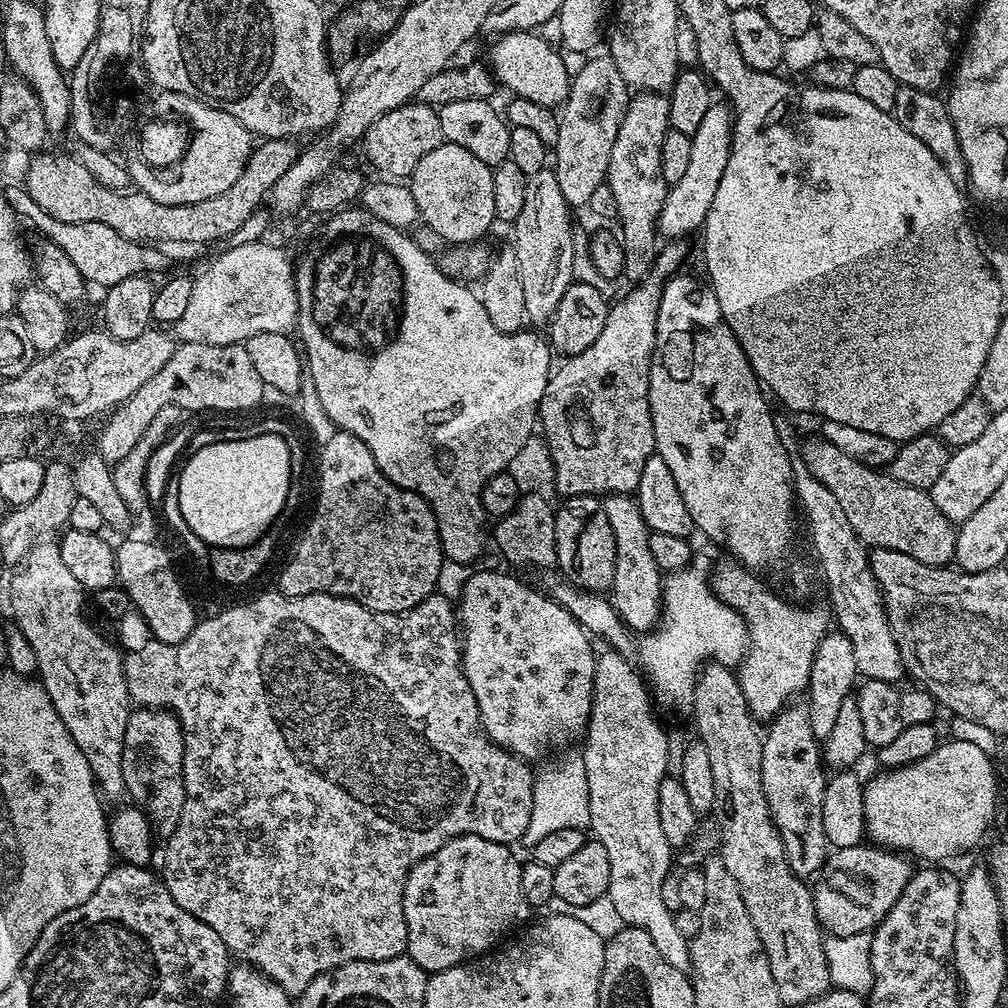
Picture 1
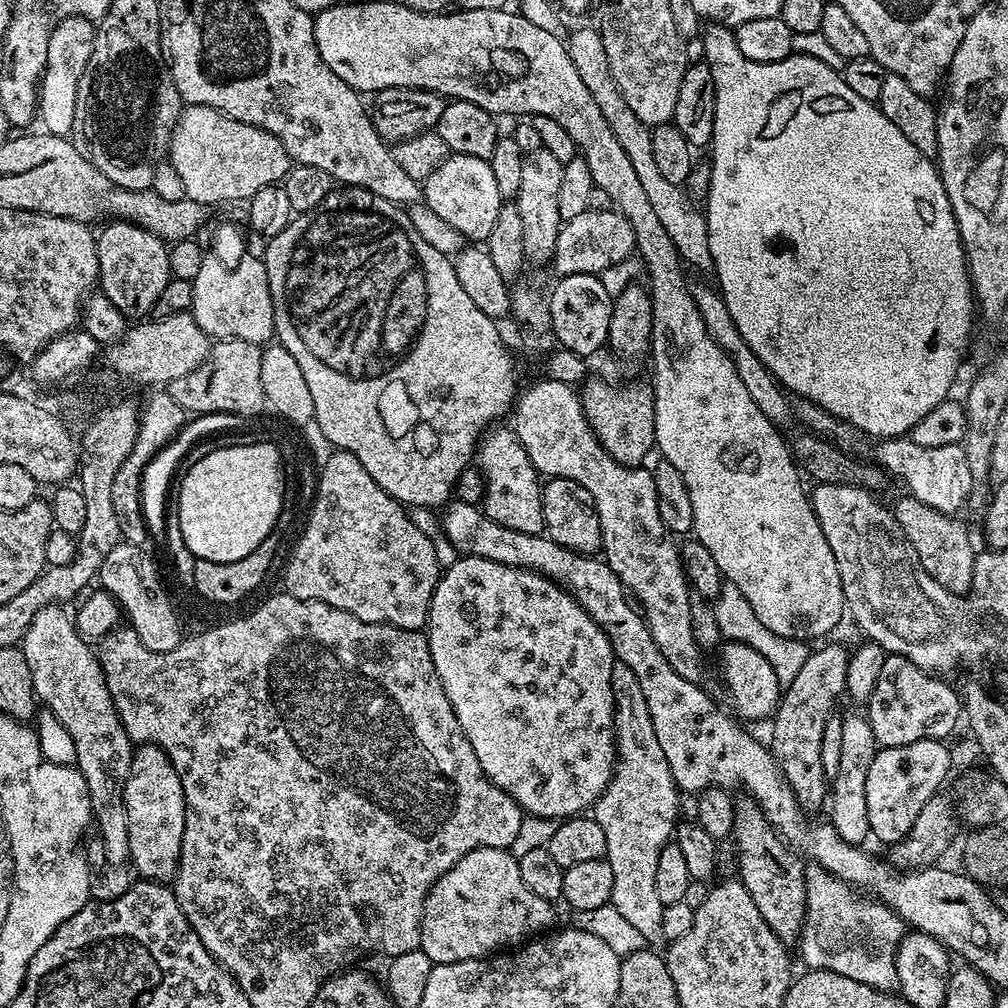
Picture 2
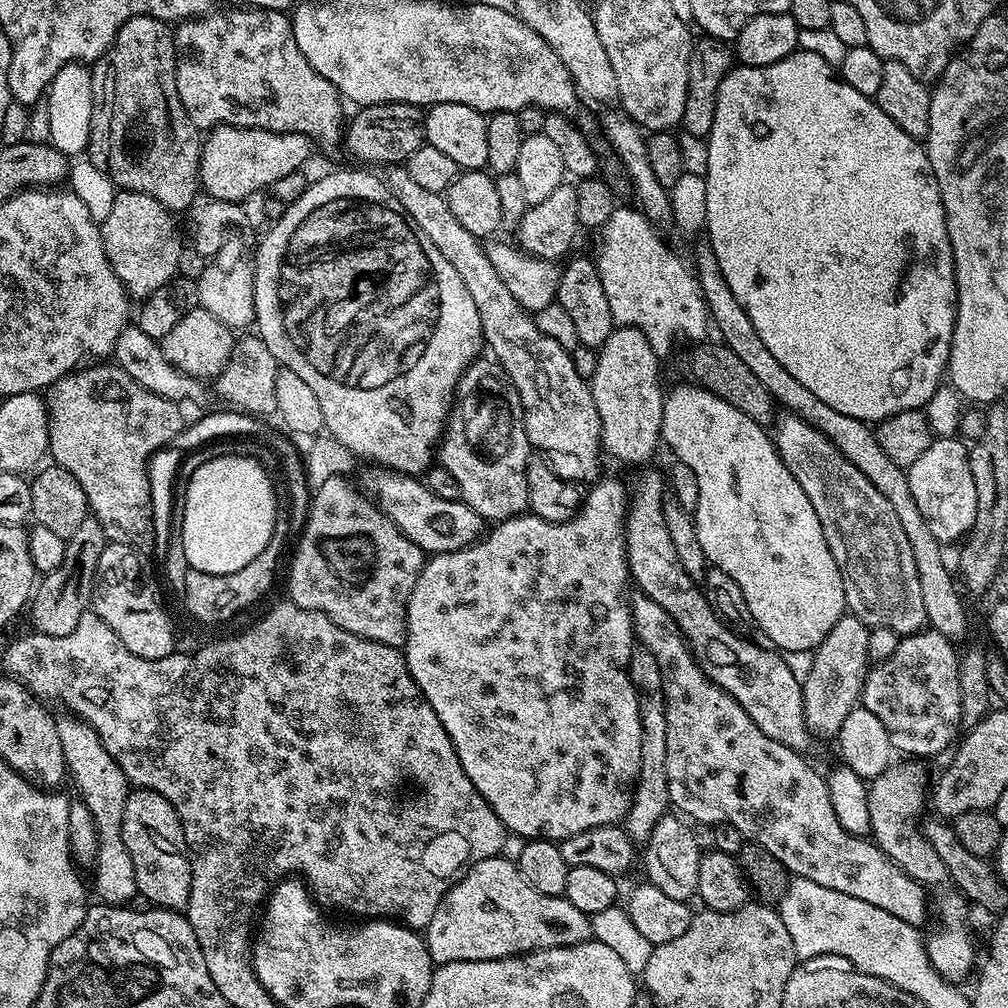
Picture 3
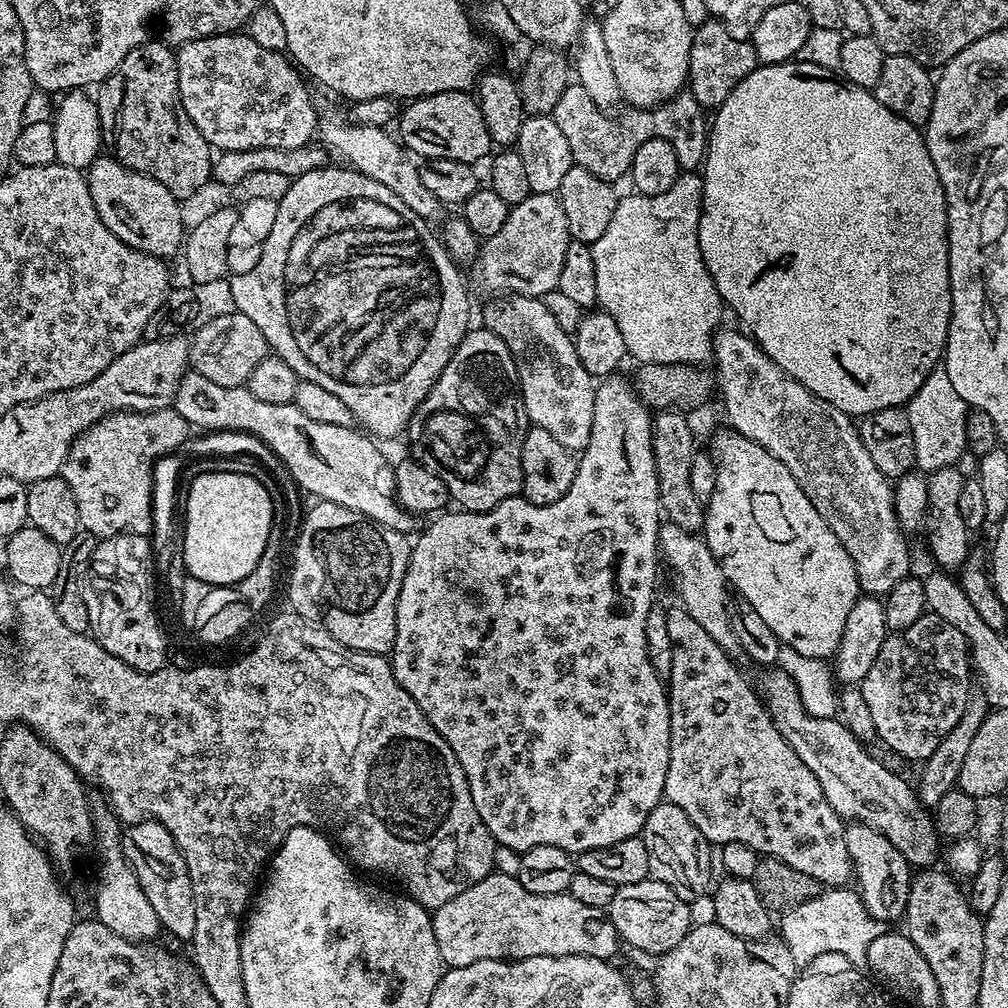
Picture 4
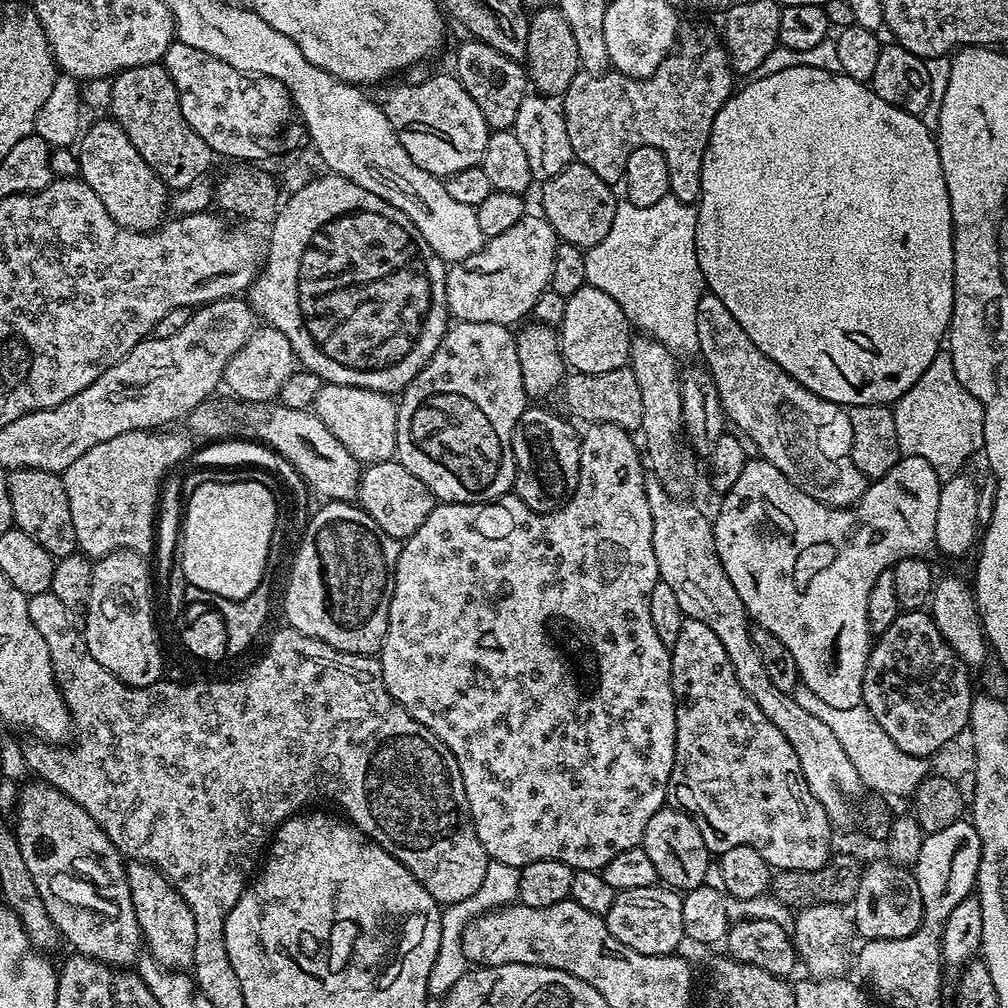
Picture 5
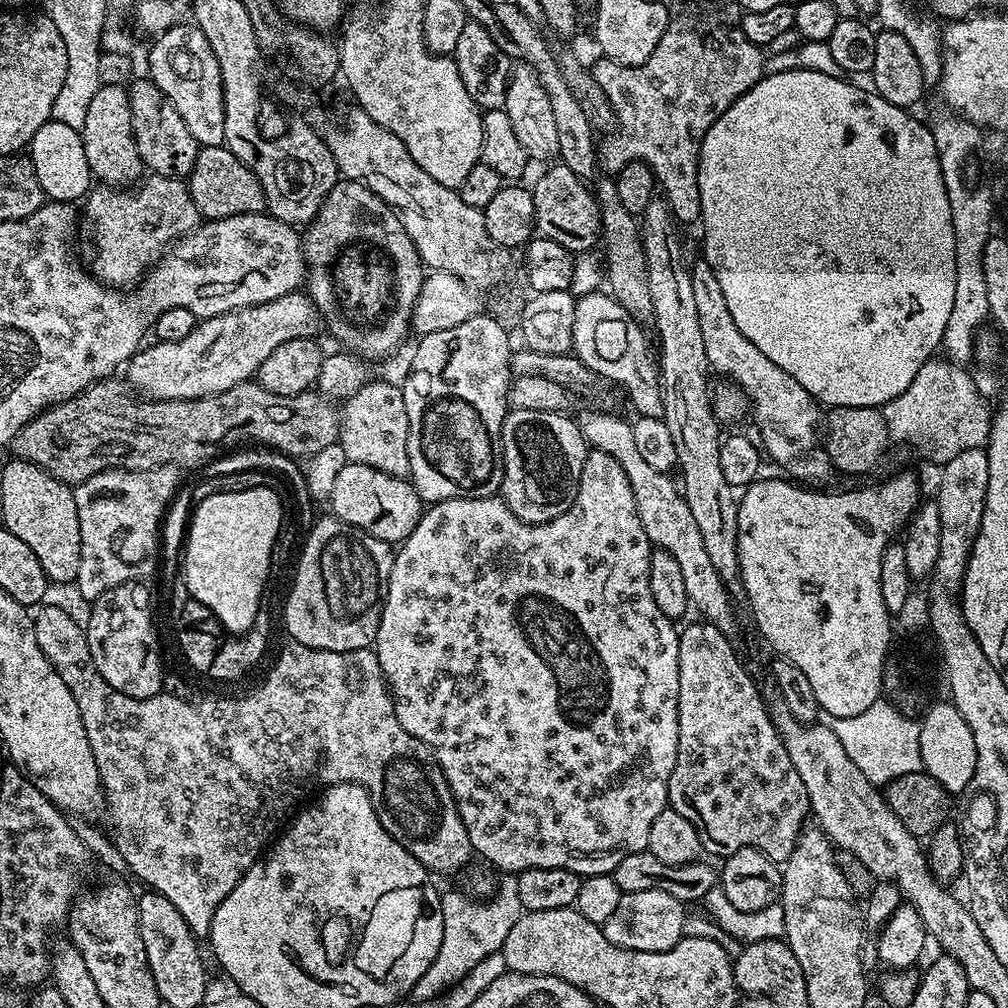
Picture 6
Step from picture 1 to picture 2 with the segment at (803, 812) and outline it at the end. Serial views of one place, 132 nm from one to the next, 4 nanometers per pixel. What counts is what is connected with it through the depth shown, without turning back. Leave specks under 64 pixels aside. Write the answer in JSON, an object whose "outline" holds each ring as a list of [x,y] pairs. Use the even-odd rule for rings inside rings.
{"outline":[[[828,644],[825,648],[809,651],[806,662],[794,674],[794,682],[783,689],[780,702],[771,717],[772,757],[780,766],[780,774],[796,796],[796,803],[805,810],[825,803],[830,792],[830,778],[822,766],[822,734],[826,722],[833,716],[836,699],[845,695],[846,666],[849,649],[840,644]]]}

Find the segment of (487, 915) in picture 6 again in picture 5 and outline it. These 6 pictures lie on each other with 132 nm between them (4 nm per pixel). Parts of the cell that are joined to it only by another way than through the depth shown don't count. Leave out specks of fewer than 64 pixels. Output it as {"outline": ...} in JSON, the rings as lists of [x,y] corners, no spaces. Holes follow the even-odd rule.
{"outline":[[[489,860],[486,874],[482,878],[482,886],[478,886],[478,890],[474,890],[474,894],[470,894],[470,898],[462,898],[462,902],[449,904],[441,911],[442,938],[438,942],[438,958],[434,958],[434,966],[430,966],[429,997],[447,996],[448,991],[469,972],[470,962],[462,950],[462,934],[466,930],[466,926],[474,918],[481,916],[483,912],[490,912],[493,908],[503,908],[505,904],[517,903],[519,877],[520,869],[506,866],[506,862]]]}

